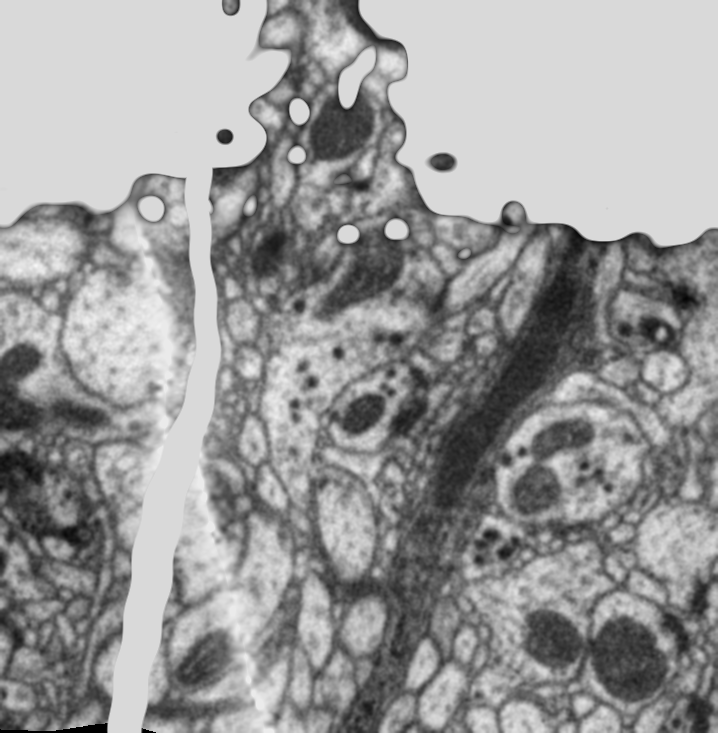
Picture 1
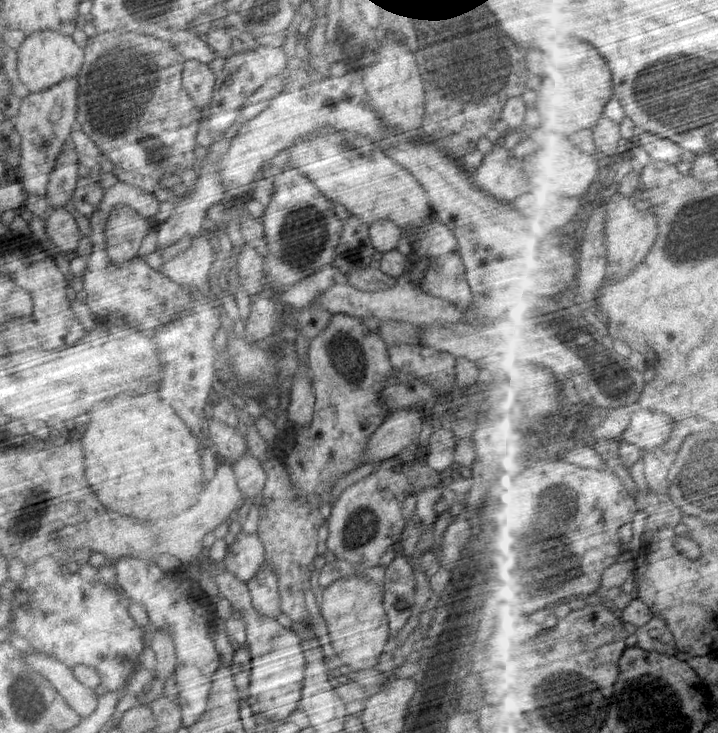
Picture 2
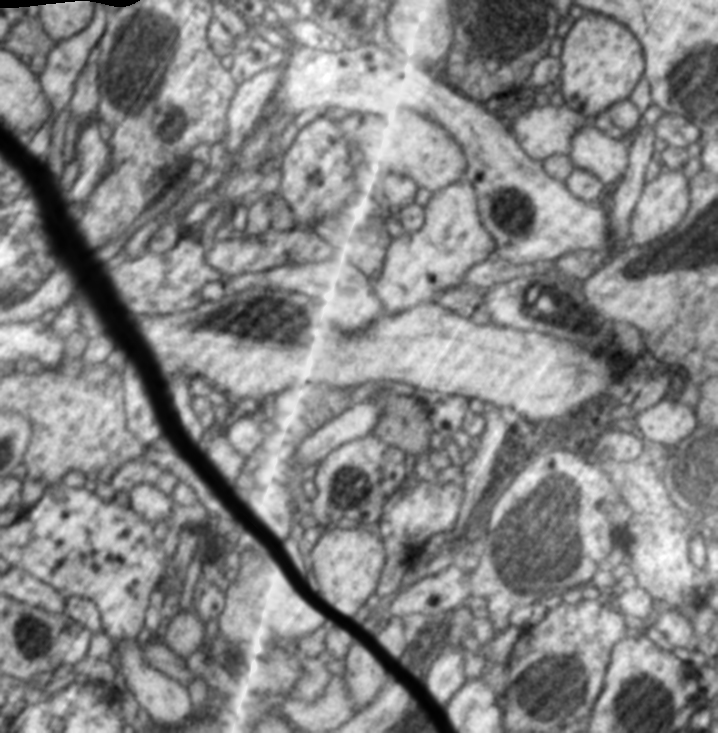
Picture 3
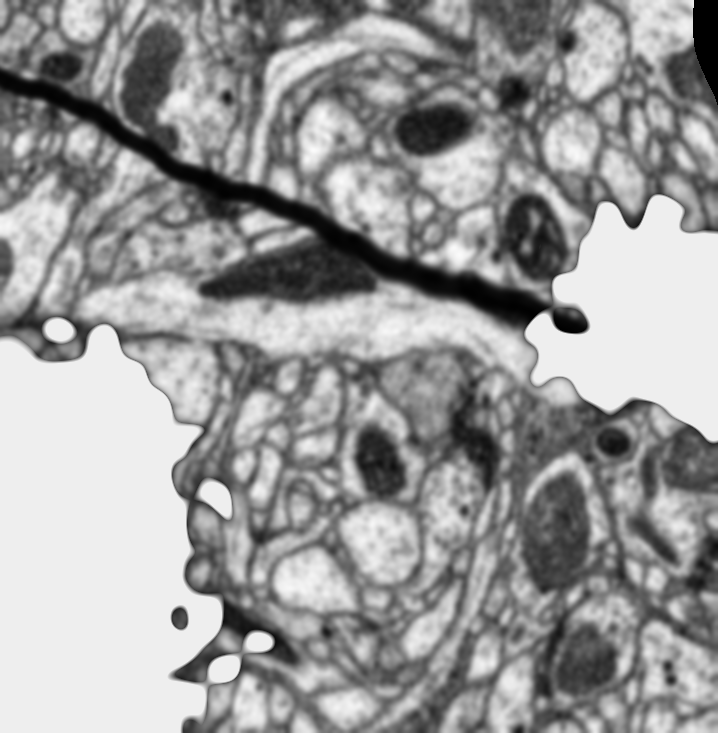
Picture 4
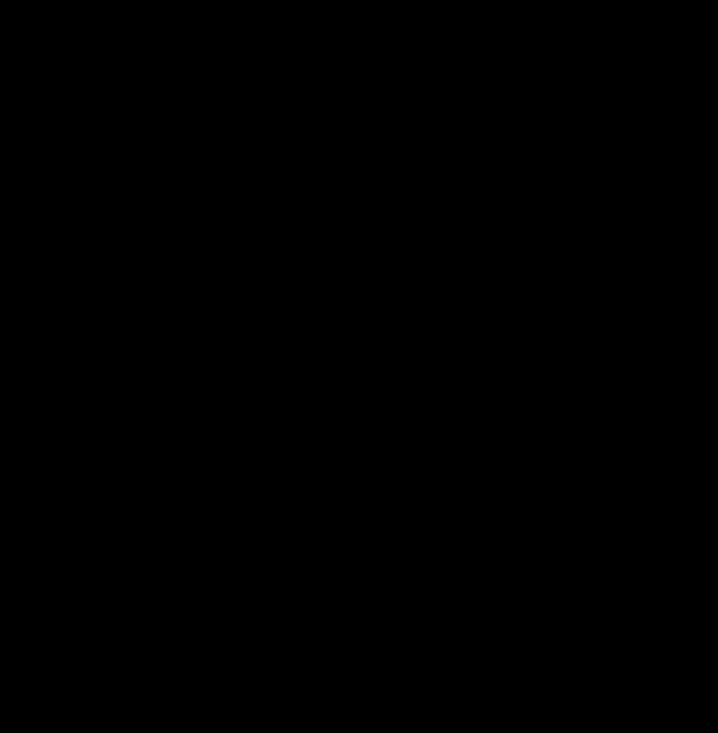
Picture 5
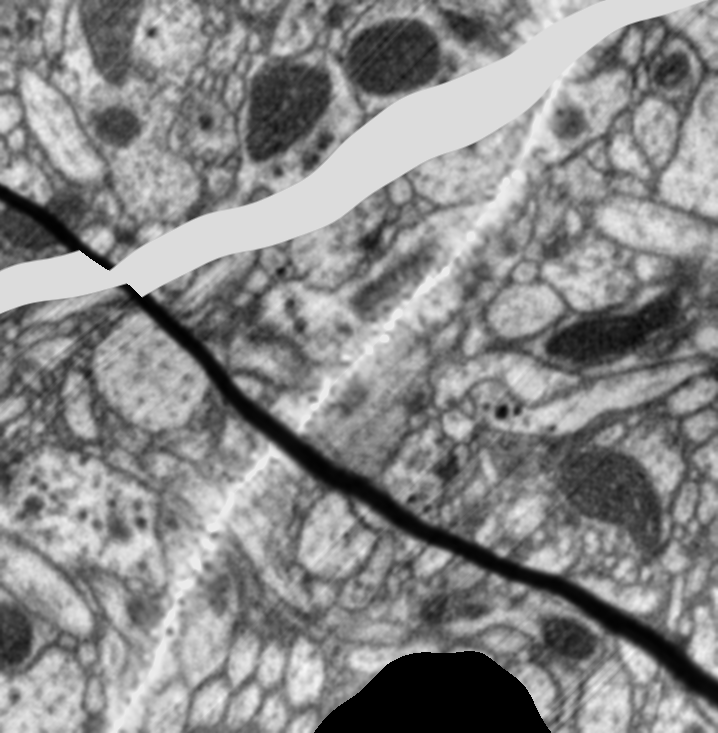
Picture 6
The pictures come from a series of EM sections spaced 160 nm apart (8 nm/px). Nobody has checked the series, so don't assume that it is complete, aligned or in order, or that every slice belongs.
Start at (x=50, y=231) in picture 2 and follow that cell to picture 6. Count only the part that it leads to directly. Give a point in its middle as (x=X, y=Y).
(x=4, y=110)

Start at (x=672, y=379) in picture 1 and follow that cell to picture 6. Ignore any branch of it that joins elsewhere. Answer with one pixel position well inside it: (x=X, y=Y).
(x=699, y=393)

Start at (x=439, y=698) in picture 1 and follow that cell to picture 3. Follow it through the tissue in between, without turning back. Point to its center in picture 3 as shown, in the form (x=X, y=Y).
(x=471, y=722)

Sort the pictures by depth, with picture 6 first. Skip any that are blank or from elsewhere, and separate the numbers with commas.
6, 4, 3, 2, 1

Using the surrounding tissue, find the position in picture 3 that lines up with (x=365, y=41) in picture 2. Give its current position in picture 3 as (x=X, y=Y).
(x=392, y=10)

